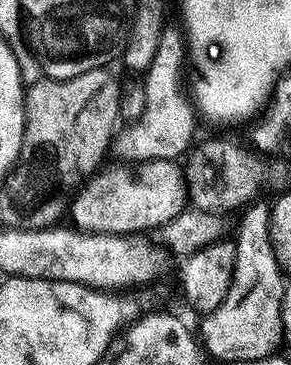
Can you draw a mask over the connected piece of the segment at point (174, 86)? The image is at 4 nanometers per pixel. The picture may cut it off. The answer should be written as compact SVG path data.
M164 29L159 47L141 85L144 90L144 114L138 121L124 125L113 142L114 153L119 153L127 164L142 164L157 160L179 160L192 149L197 111L192 99L183 95L183 62L185 66L185 38L178 29Z

